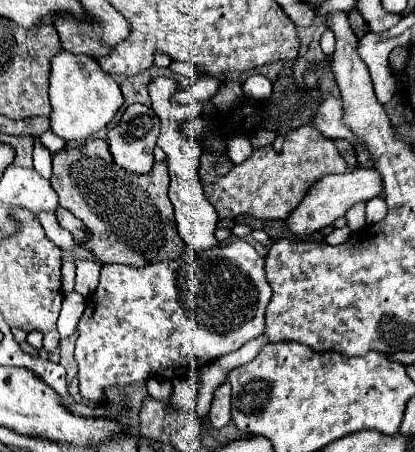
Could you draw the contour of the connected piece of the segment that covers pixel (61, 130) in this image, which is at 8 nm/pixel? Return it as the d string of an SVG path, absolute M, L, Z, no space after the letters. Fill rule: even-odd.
M60 51L50 59L50 105L52 131L70 145L86 141L96 131L104 129L122 107L124 97L112 75L100 71L100 65L88 55Z

